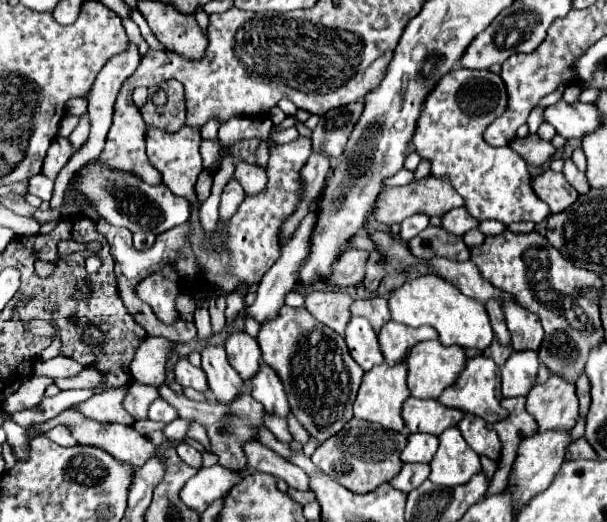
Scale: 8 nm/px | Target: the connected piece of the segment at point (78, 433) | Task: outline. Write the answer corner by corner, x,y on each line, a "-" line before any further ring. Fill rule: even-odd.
66,409
66,411
62,411
60,415
56,415
56,417
44,421
44,423
40,423
40,425
34,425
34,427
36,427
38,431
46,433
48,429
52,429
52,427
56,427
56,425
62,425
62,419
70,419
68,425
70,425
72,437
74,437
80,445
96,445
96,447
100,447
100,449
106,449
106,451
112,453
116,459
130,461
136,469
138,469
140,465
144,465
144,461
156,451
156,447
154,447
144,435
136,433
130,425
120,425
120,423
98,423
98,421
94,421
94,419
86,417
86,415
82,415
82,413
76,411
76,409

